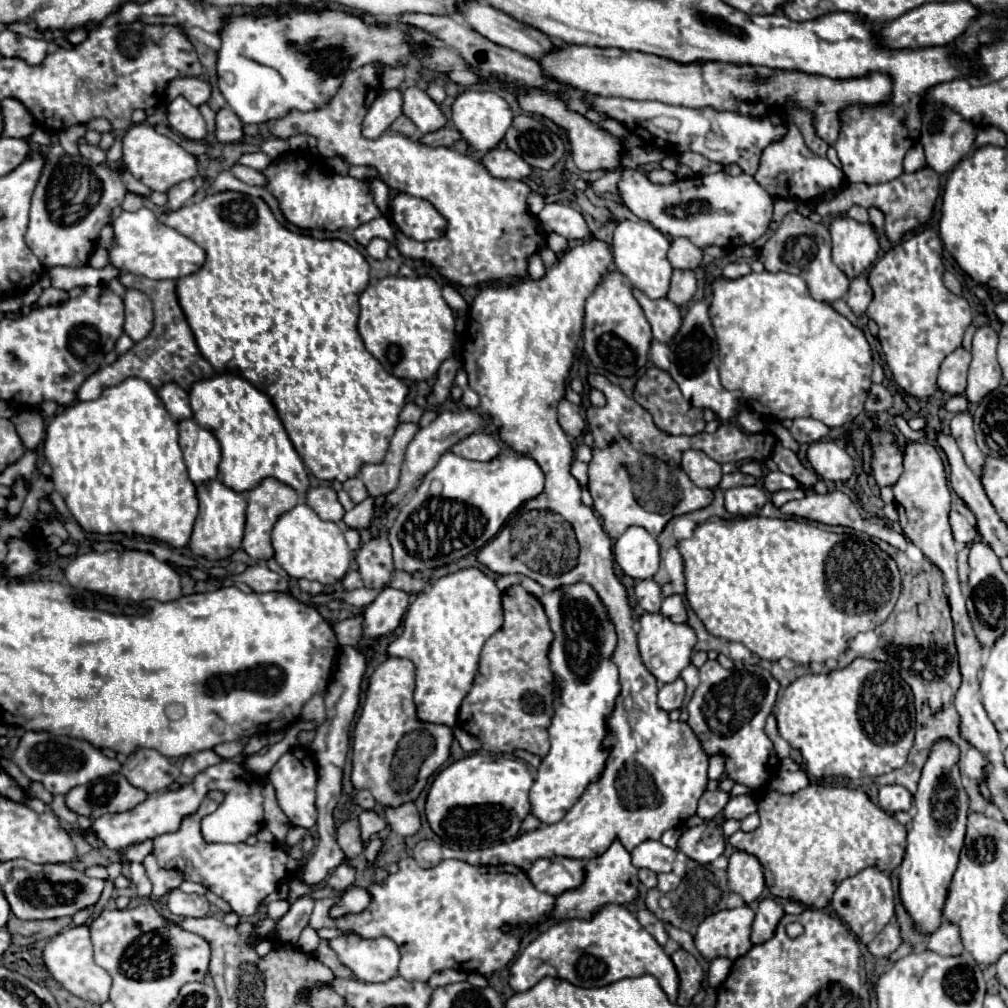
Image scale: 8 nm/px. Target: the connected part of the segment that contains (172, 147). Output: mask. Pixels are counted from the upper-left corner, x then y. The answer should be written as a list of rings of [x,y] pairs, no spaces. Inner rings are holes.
[[[132,124],[126,130],[122,138],[122,162],[134,178],[144,182],[154,192],[168,192],[168,188],[176,186],[178,182],[198,176],[198,160],[174,140],[156,132],[150,124]]]

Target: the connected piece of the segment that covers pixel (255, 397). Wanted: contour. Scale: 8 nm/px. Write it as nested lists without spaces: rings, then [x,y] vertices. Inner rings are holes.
[[[220,374],[210,380],[196,382],[190,390],[190,406],[194,420],[204,426],[204,430],[210,430],[220,442],[220,480],[228,482],[232,490],[248,492],[264,478],[276,478],[298,494],[308,492],[308,470],[296,454],[272,400],[264,392],[256,390],[248,380],[232,374]]]

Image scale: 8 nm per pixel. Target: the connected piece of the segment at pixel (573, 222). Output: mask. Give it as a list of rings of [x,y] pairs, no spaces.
[[[546,204],[540,212],[540,220],[556,234],[570,238],[570,240],[580,240],[580,242],[588,242],[592,238],[592,232],[584,220],[584,216],[568,206],[568,204]]]

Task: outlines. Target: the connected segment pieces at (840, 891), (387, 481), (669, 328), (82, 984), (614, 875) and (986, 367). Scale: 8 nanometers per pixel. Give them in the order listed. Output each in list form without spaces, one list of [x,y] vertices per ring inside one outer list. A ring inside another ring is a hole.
[[[866,868],[856,876],[846,878],[832,896],[832,908],[838,918],[850,928],[850,932],[864,944],[870,944],[876,934],[892,920],[894,916],[894,892],[890,878],[878,868]]]
[[[400,424],[394,436],[390,438],[390,446],[384,456],[384,462],[362,466],[358,478],[366,484],[372,496],[384,496],[398,486],[398,476],[400,476],[400,468],[404,462],[406,446],[410,444],[418,428],[420,428],[418,424]]]
[[[632,288],[632,292],[634,292],[634,298],[638,300],[638,304],[642,306],[650,326],[652,326],[654,340],[668,344],[674,338],[674,334],[676,334],[676,330],[680,328],[680,322],[682,322],[682,314],[680,314],[678,306],[672,304],[670,300],[666,300],[666,298],[650,300],[648,296],[644,296],[636,288]]]
[[[70,926],[56,934],[50,944],[44,948],[44,964],[52,972],[52,976],[74,996],[90,1002],[90,1004],[104,1004],[108,1000],[112,978],[110,974],[96,966],[92,958],[92,944],[90,944],[90,932],[86,926]]]
[[[614,840],[608,850],[596,858],[584,860],[584,882],[576,890],[566,890],[556,896],[556,906],[552,908],[552,918],[564,922],[564,918],[592,918],[596,910],[606,904],[632,904],[638,898],[638,876],[630,862],[630,852],[620,840]]]
[[[984,326],[978,328],[972,342],[972,362],[968,370],[968,388],[966,398],[970,402],[980,402],[986,394],[996,390],[1002,380],[1002,370],[996,362],[998,334]]]

